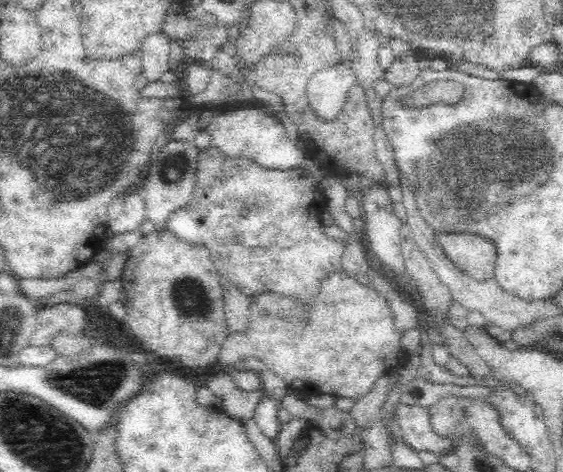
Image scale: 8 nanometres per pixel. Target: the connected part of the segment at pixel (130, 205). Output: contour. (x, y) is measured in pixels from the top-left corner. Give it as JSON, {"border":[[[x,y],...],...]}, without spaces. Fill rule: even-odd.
{"border":[[[136,190],[124,194],[124,212],[122,216],[110,220],[108,226],[108,234],[126,234],[126,232],[138,232],[140,226],[146,220],[146,212],[144,212],[144,202],[140,198],[140,194]]]}

